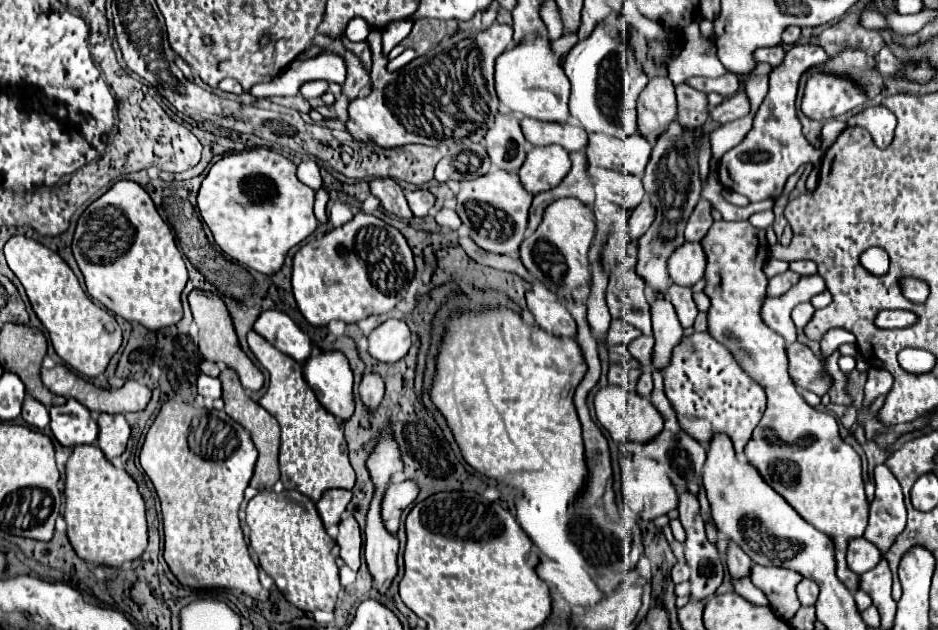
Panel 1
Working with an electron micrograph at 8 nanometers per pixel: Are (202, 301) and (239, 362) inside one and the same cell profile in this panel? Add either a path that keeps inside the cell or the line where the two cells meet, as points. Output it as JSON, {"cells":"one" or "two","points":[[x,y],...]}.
{"cells":"one","points":[[217,334]]}

